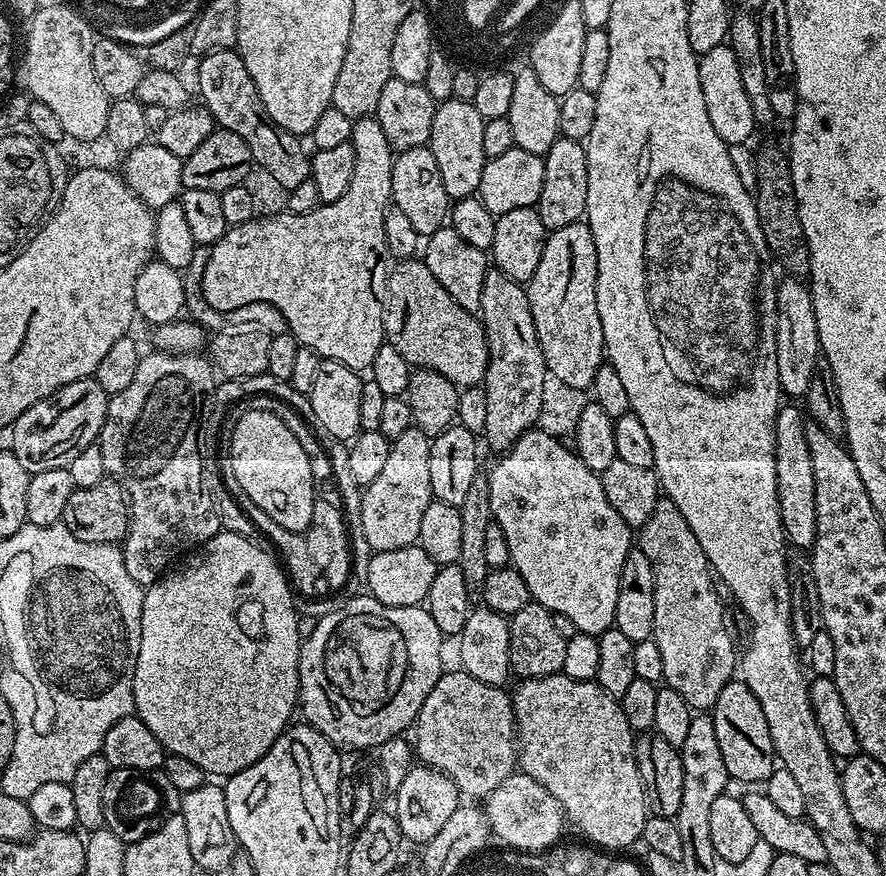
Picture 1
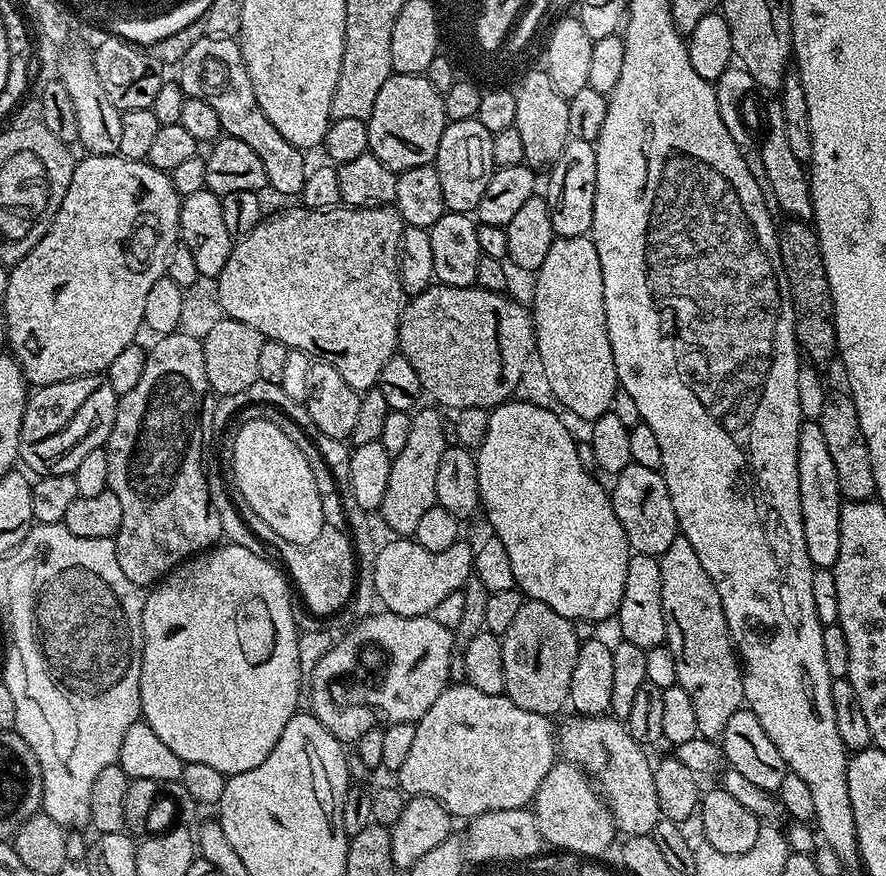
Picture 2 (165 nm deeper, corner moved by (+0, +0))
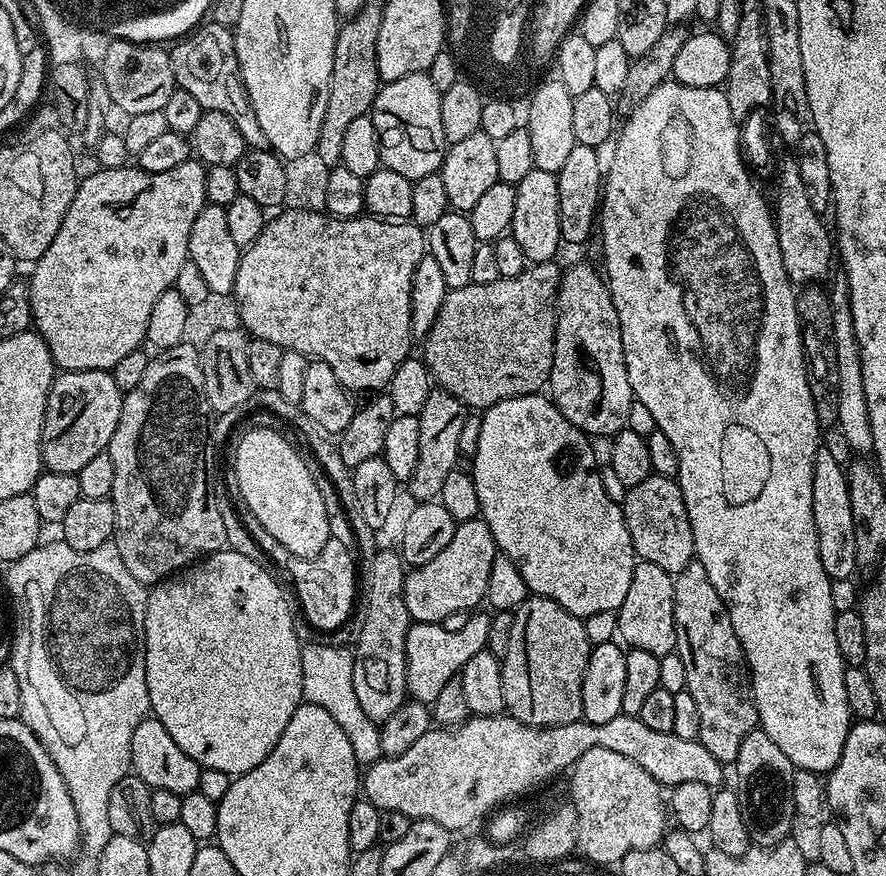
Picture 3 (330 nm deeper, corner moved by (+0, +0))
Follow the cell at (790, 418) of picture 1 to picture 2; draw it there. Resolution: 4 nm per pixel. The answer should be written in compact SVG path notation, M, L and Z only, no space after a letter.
M805 420L798 430L798 490L802 502L802 534L806 534L806 554L810 554L813 569L831 569L834 562L838 562L838 522L842 497L822 426L815 420Z

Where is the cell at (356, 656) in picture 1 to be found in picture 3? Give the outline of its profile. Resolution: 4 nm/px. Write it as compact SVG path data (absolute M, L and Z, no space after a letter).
M476 610L469 615L466 626L462 626L462 630L446 630L443 623L413 623L406 634L408 696L420 704L430 706L434 698L438 698L438 693L446 687L446 682L457 679L466 662L470 662L474 654L487 649L491 621L492 616L487 611Z

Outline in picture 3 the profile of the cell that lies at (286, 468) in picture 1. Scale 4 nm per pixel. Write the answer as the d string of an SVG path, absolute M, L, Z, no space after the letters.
M252 428L236 444L235 491L246 498L250 514L290 554L298 558L314 558L322 554L322 546L332 539L330 522L326 522L326 506L322 494L314 487L308 464L302 462L297 445L292 445L272 428Z

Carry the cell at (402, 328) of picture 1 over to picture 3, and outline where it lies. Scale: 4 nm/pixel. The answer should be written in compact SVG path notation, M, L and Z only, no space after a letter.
M555 259L529 263L522 274L509 280L471 283L446 294L442 310L438 310L438 318L434 318L434 326L422 342L422 359L433 381L443 391L458 398L469 409L483 410L503 400L539 393L547 385L554 358L556 291L562 275L561 265L556 263Z

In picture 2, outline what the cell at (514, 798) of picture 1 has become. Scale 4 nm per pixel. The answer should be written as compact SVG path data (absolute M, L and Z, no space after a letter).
M563 758L557 759L550 774L542 778L542 786L536 791L534 811L543 843L581 858L600 858L611 846L612 839L618 836L612 812L588 773Z

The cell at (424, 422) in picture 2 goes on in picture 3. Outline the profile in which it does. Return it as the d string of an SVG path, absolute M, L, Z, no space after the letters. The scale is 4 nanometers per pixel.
M434 390L430 398L426 398L426 406L422 406L419 414L418 466L414 466L414 474L406 481L406 488L412 491L413 501L432 502L439 497L442 482L446 482L446 474L456 469L455 460L461 456L458 437L462 431L462 422L466 422L468 415L464 403L449 392Z

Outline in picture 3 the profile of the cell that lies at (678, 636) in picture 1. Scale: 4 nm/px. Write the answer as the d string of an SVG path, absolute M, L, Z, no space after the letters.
M694 558L682 571L675 573L672 585L676 652L686 666L686 691L694 698L702 717L699 742L714 754L719 764L735 765L742 738L757 731L760 722L752 701L752 685L746 682L746 661L738 634L734 634L730 614L700 560Z

